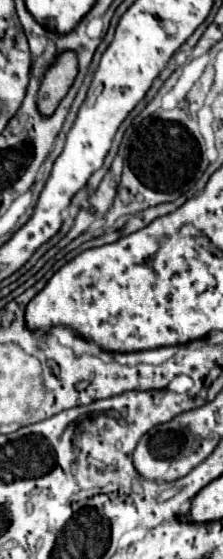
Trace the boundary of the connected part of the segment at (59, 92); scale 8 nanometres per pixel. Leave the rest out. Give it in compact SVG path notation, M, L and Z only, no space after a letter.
M62 53L56 63L46 71L40 91L38 91L38 111L46 117L50 117L58 103L66 97L68 89L72 87L78 73L78 61L74 53Z

